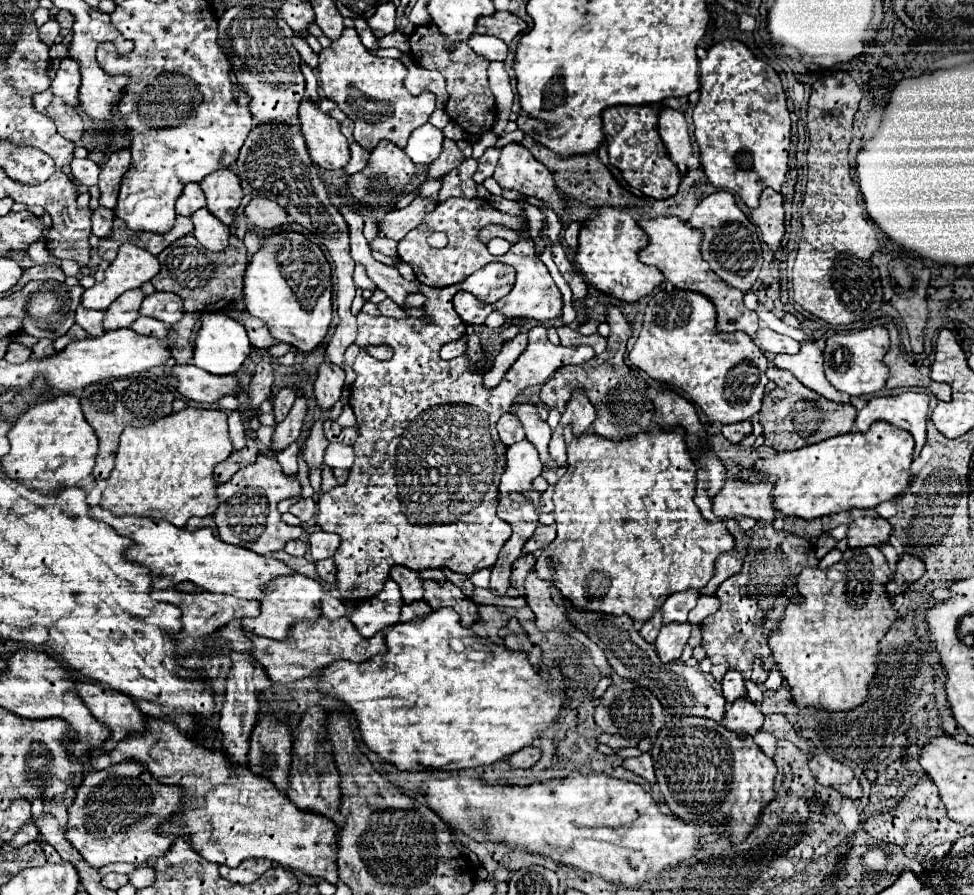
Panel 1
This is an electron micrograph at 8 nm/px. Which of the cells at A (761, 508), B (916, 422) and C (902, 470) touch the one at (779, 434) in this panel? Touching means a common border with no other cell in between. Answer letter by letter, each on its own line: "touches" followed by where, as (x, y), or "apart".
A: apart
B: touches (854, 421)
C: touches (816, 443)

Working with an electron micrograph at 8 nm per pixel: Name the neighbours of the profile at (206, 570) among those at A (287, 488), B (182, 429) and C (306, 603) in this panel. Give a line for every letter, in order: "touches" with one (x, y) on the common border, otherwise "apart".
A: touches (240, 546)
B: touches (141, 515)
C: touches (272, 580)

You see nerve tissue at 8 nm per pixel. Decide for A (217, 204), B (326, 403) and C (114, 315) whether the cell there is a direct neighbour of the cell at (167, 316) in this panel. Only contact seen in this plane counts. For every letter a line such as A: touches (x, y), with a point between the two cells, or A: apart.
A: apart
B: apart
C: touches (140, 305)

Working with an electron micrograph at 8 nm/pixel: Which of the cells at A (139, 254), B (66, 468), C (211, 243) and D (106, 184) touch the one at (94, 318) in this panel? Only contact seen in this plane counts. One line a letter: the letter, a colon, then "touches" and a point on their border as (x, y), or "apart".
A: touches (91, 308)
B: apart
C: apart
D: apart

